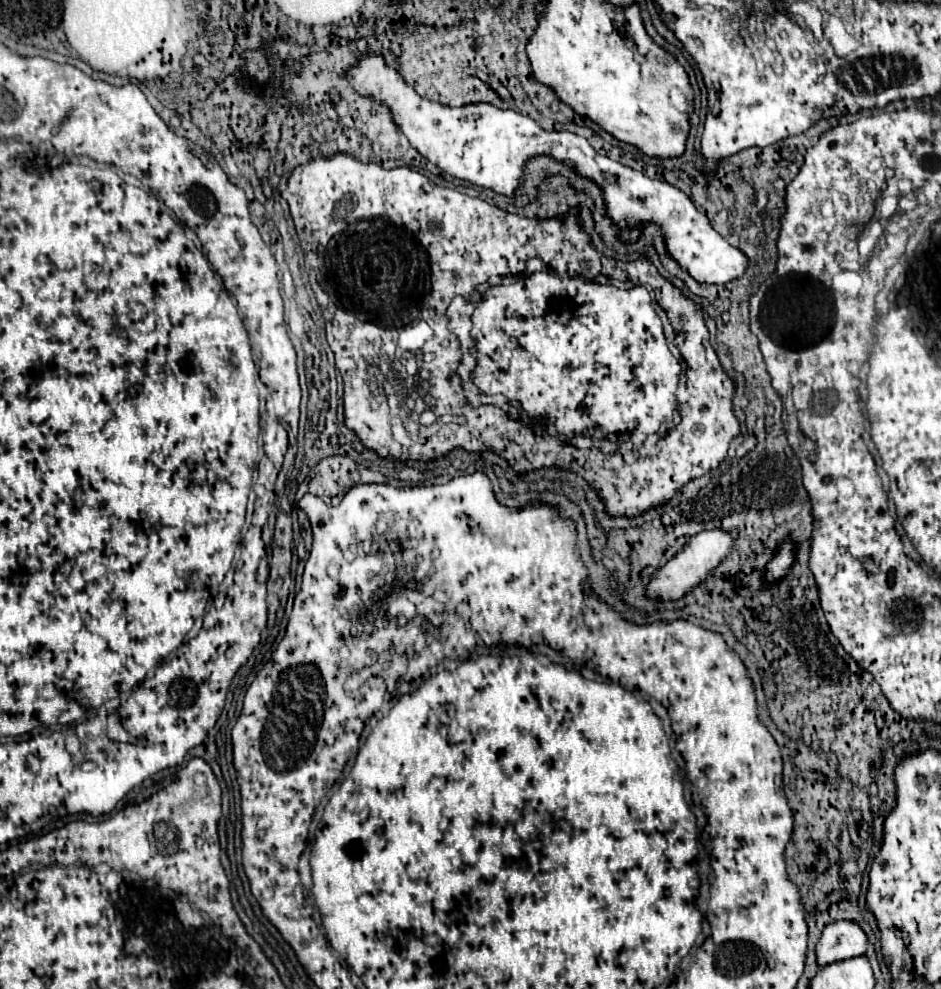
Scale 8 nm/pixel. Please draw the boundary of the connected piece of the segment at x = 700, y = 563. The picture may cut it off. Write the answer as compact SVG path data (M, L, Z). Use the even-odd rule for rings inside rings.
M705 529L689 539L689 543L673 557L669 559L663 567L659 567L645 589L645 595L649 599L659 599L659 601L677 601L683 595L691 593L697 585L701 585L717 567L721 561L725 561L733 549L735 535L725 529Z

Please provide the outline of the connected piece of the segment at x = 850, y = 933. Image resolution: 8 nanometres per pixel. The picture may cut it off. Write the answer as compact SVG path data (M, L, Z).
M835 921L827 925L815 947L819 967L835 961L845 961L863 955L867 949L867 937L853 921Z

